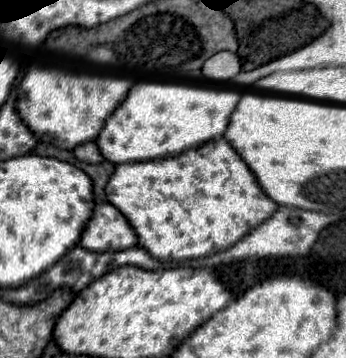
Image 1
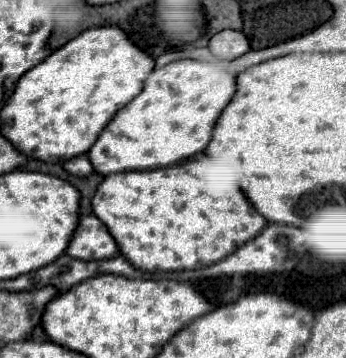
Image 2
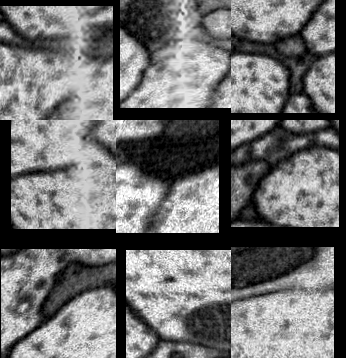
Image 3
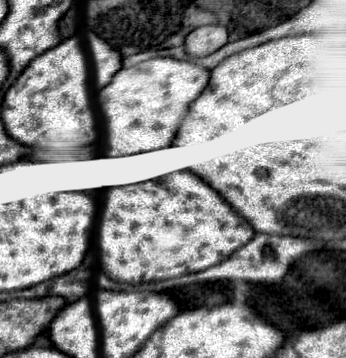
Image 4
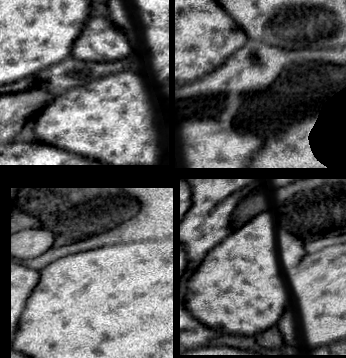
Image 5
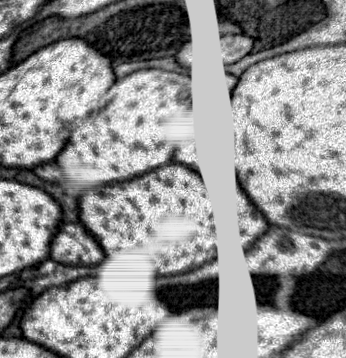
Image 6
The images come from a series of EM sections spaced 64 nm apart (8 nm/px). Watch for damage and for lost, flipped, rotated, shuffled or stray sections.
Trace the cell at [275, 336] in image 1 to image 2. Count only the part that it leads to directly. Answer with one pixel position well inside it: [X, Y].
[238, 347]

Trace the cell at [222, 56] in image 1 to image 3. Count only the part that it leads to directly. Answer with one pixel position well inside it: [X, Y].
[225, 24]

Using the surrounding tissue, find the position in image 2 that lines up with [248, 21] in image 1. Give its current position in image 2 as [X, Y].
[257, 1]

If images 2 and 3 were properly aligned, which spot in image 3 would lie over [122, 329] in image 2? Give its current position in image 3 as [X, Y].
[6, 106]

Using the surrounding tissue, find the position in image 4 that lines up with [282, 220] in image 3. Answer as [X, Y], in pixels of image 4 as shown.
[83, 351]

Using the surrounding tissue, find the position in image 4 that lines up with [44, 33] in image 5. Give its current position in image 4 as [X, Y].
[57, 242]

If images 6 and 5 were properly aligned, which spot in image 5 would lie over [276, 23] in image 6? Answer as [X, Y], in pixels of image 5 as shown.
[78, 220]

